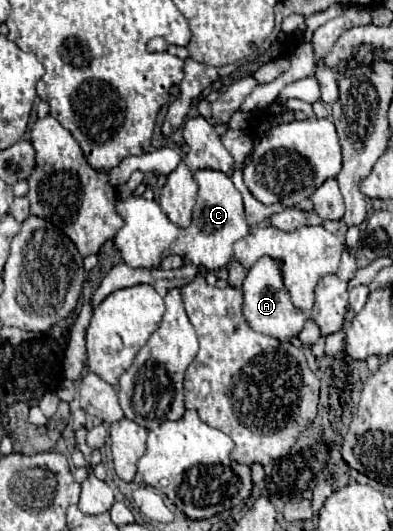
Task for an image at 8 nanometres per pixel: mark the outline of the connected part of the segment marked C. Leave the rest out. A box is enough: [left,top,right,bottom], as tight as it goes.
[115,171,249,271]

